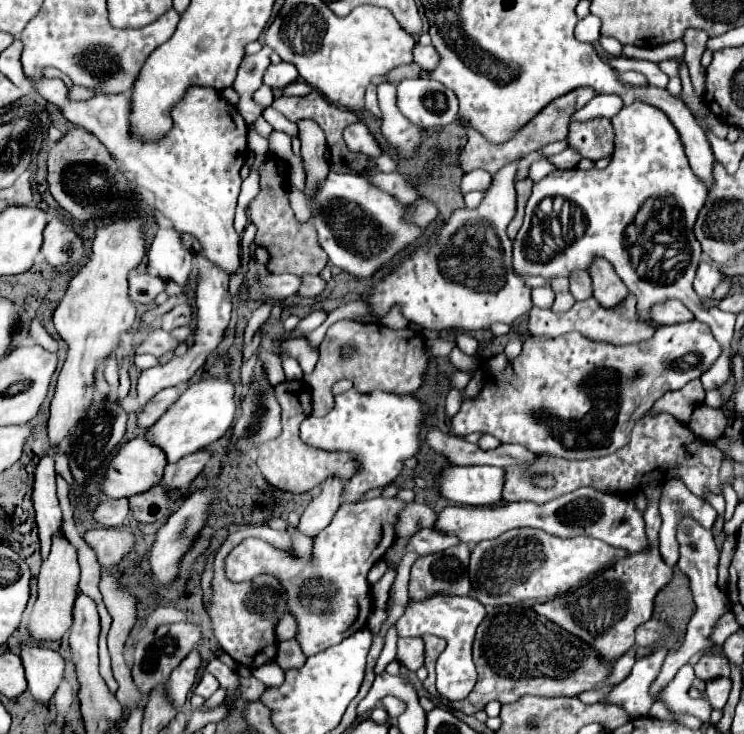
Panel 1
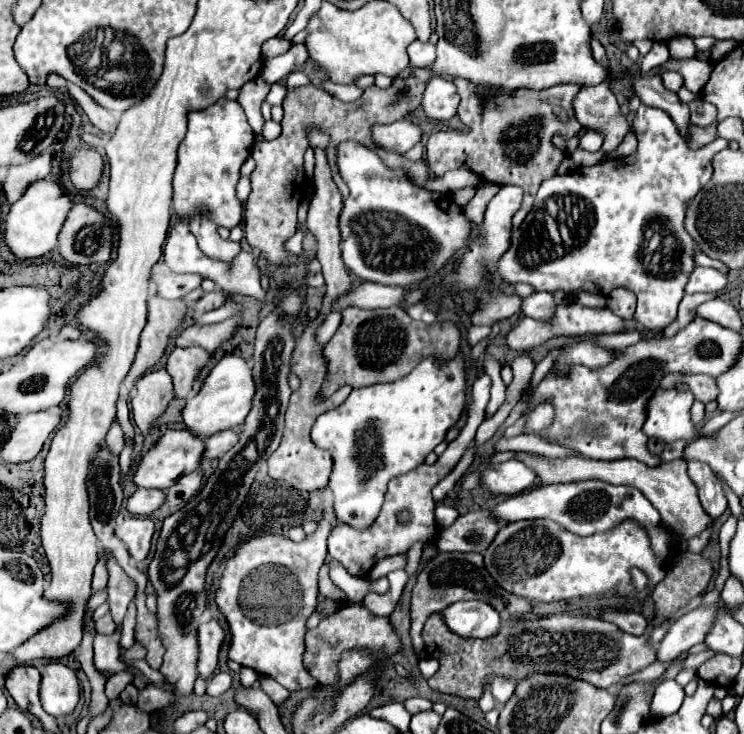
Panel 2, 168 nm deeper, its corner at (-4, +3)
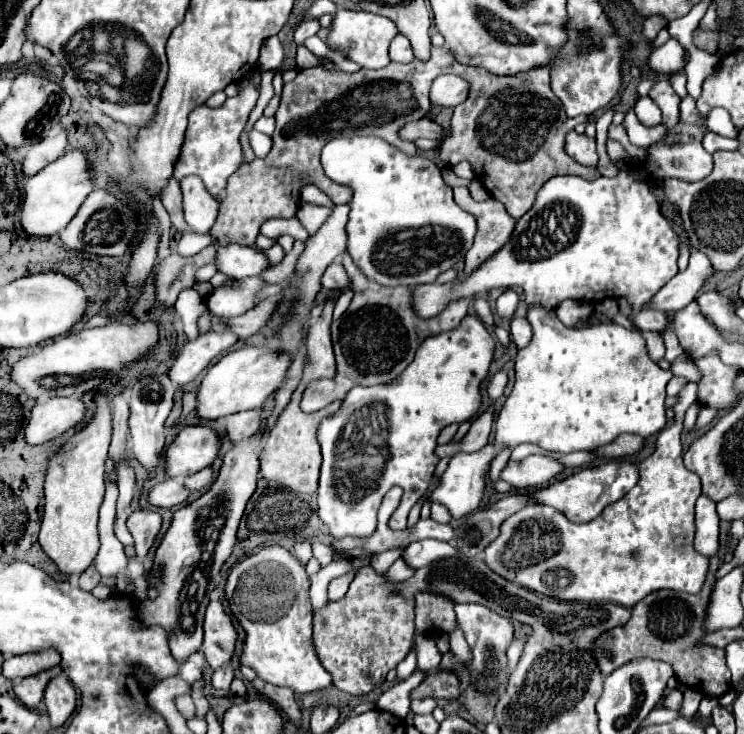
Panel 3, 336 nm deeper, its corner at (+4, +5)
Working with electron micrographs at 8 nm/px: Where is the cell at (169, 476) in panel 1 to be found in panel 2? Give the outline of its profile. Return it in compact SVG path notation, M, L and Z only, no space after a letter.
M229 428L213 434L209 442L205 444L205 458L219 458L223 456L233 444L239 442L239 432L241 428Z

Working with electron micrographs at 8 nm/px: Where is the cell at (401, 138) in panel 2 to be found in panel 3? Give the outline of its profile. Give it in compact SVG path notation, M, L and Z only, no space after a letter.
M419 118L415 122L407 122L407 126L403 126L399 130L399 136L403 140L417 140L417 138L433 138L433 140L441 140L445 136L445 130L441 126L437 126L435 122L431 122L429 118Z

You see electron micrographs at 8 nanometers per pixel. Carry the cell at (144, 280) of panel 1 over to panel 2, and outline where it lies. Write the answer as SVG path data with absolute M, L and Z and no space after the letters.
M163 272L161 276L153 276L153 290L161 294L163 298L181 298L189 294L191 290L199 288L203 282L203 276L197 274L175 274L175 272Z

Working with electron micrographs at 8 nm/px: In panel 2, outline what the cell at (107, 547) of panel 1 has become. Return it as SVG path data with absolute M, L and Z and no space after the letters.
M127 516L115 530L117 538L121 538L127 544L129 554L137 562L145 560L145 556L149 554L153 532L153 520L147 516Z

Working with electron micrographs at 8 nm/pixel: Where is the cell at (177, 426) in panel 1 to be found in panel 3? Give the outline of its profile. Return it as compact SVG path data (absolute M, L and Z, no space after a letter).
M245 346L233 352L227 352L219 358L217 364L209 366L199 390L195 412L199 418L217 420L229 414L245 412L263 406L263 402L279 388L285 380L285 372L291 366L291 360L285 354L275 354L275 350L263 346Z

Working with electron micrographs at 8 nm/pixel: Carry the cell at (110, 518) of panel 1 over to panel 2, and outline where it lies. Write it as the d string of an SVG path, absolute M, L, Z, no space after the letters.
M139 488L133 496L127 498L125 508L131 514L137 514L137 516L149 516L157 508L161 508L163 504L165 504L165 492L163 490L157 490L157 488Z

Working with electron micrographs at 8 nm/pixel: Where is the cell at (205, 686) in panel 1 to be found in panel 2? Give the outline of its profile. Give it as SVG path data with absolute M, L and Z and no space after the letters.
M219 672L215 674L211 680L209 680L209 686L207 686L207 694L209 696L221 696L223 692L227 692L233 684L233 678L225 672Z

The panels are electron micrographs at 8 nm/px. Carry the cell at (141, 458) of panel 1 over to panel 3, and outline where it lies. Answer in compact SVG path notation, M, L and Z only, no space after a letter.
M185 426L165 450L165 476L187 478L213 464L219 436L205 426Z

